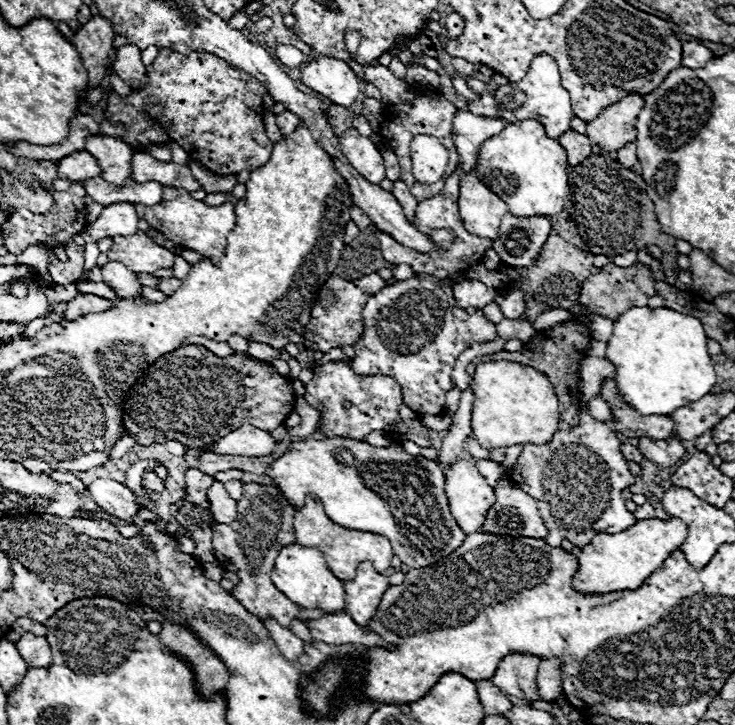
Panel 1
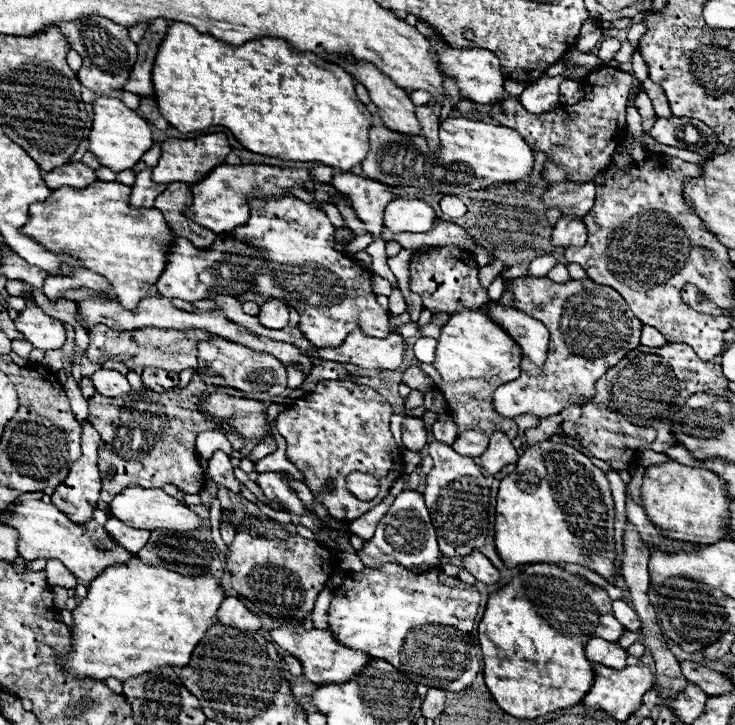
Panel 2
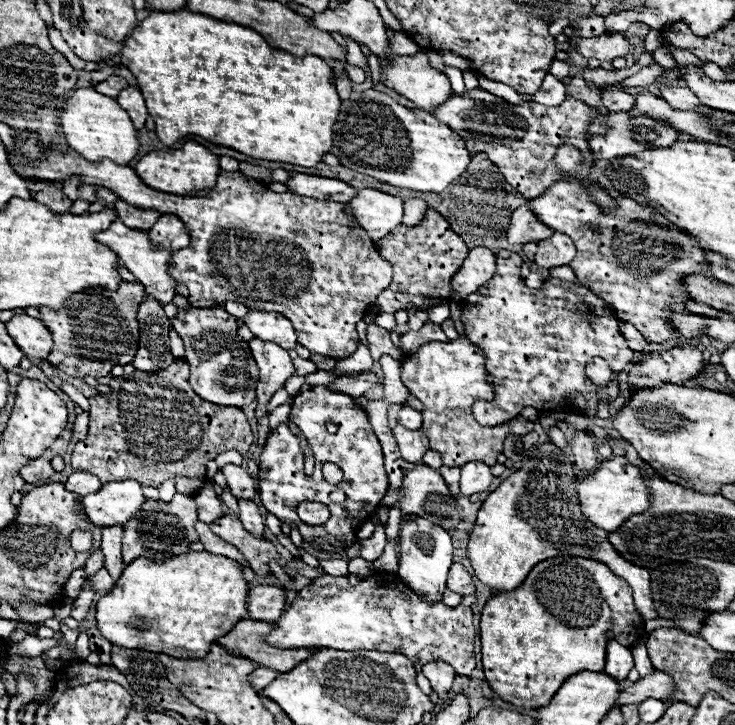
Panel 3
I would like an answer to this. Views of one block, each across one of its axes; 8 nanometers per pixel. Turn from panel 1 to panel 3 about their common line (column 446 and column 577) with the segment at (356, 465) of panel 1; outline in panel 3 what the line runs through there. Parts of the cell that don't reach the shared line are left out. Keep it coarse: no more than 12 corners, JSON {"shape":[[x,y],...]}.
{"shape":[[544,442],[484,500],[476,578],[516,590],[542,558],[594,558],[660,618],[648,570],[580,514],[574,464]]}

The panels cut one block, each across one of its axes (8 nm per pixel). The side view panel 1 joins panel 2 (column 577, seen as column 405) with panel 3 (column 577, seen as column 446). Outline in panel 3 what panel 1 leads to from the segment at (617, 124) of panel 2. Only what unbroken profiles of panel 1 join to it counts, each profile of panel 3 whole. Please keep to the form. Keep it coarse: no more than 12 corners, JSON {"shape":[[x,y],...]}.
{"shape":[[486,90],[452,94],[432,114],[488,154],[528,200],[566,174],[556,150],[594,162],[598,110],[512,104]]}

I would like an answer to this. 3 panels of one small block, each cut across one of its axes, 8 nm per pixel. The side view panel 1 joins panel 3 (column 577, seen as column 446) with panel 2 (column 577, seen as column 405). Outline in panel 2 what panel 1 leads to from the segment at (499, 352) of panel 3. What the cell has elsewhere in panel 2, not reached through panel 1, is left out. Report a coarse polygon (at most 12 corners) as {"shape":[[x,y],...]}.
{"shape":[[504,278],[550,330],[546,364],[494,392],[504,418],[588,402],[640,344],[624,298],[592,280]]}

